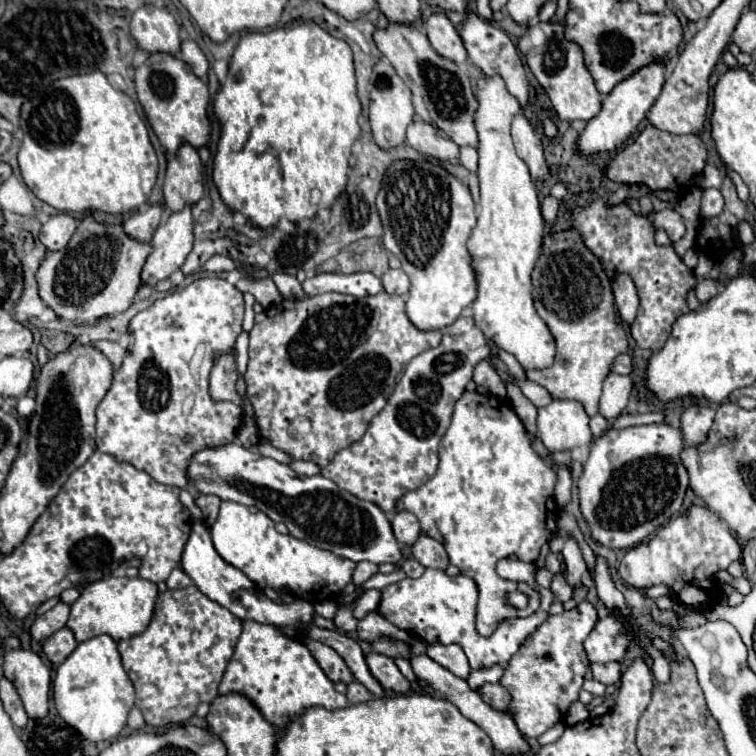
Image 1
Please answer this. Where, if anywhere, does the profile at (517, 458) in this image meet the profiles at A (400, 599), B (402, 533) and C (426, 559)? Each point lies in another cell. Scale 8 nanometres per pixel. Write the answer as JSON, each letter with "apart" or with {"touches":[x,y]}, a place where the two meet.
{"A":{"touches":[501,619]},"B":{"touches":[414,515]},"C":{"touches":[442,545]}}

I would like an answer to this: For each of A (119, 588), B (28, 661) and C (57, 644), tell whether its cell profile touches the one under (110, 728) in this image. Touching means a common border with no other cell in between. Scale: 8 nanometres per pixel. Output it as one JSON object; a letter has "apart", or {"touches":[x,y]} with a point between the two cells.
{"A":{"touches":[99,635]},"B":{"touches":[50,690]},"C":{"touches":[69,655]}}

